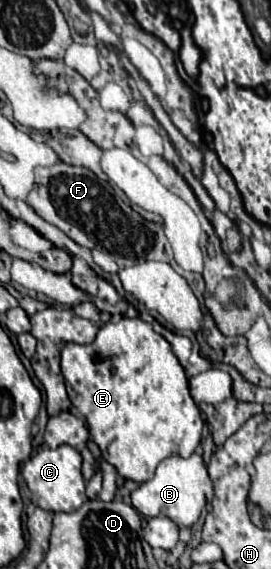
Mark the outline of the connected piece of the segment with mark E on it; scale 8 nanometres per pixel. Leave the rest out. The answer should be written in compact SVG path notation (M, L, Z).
M121 317L103 325L91 345L67 343L61 351L61 373L65 377L71 403L85 417L93 443L101 449L103 457L117 469L119 477L145 483L153 477L157 465L171 457L189 457L201 441L201 413L195 405L185 371L171 351L171 345L141 319Z

